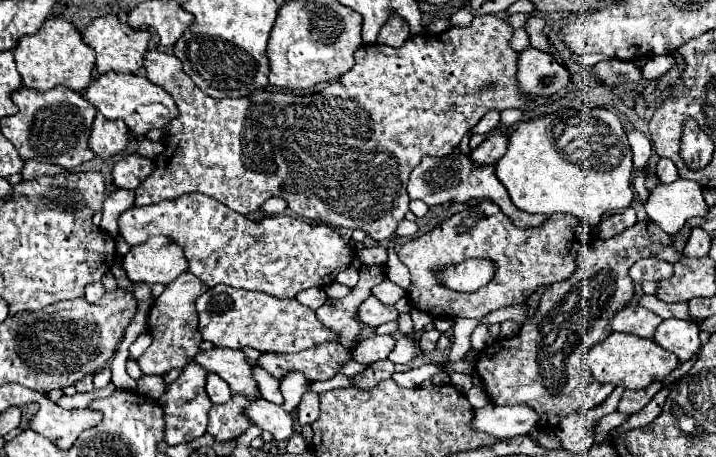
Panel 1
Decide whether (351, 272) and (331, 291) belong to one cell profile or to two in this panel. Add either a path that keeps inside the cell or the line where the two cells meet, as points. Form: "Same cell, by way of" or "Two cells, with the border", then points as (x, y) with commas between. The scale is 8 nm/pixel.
Two cells, with the border (336, 281), (339, 282), (339, 284), (343, 284), (352, 289)

